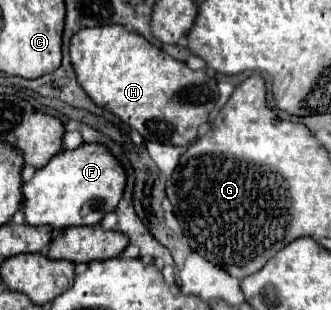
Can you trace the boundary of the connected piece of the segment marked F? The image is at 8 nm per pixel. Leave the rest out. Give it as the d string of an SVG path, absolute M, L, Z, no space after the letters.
M82 144L76 150L58 152L46 166L38 168L34 178L22 186L22 212L28 226L52 226L56 230L70 226L96 226L104 214L112 212L126 184L120 162L100 144Z

